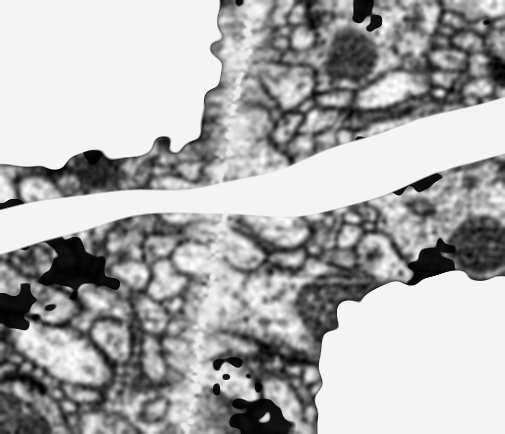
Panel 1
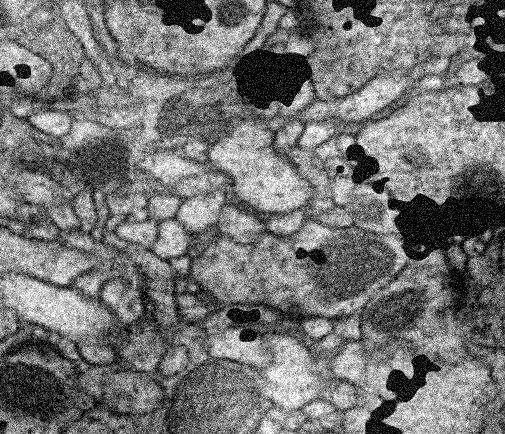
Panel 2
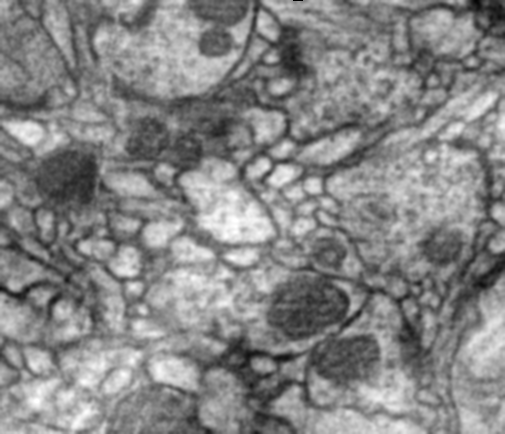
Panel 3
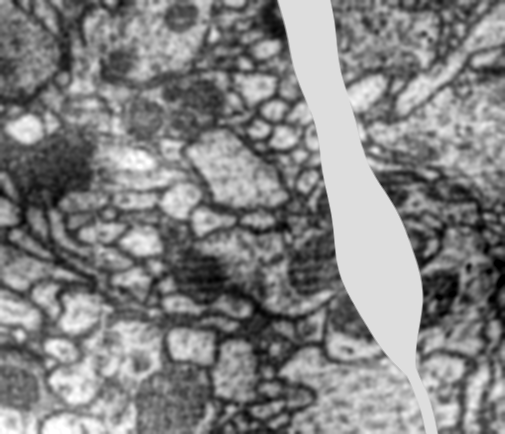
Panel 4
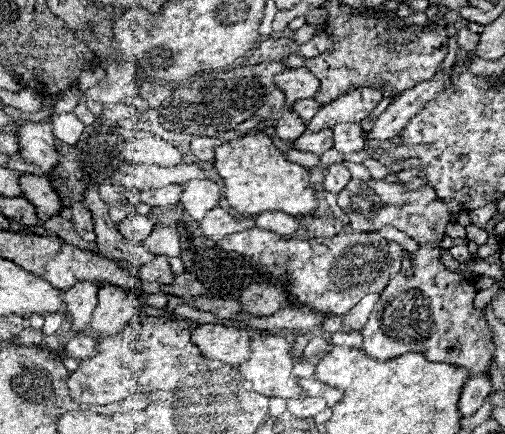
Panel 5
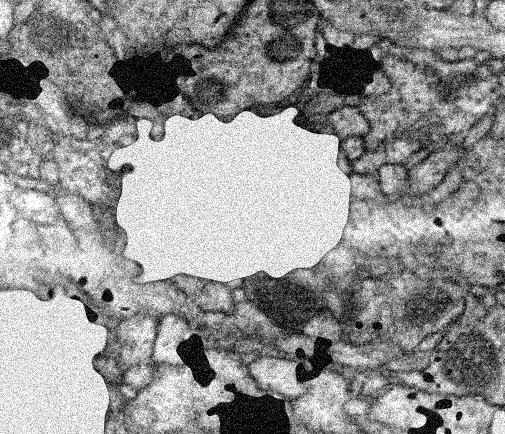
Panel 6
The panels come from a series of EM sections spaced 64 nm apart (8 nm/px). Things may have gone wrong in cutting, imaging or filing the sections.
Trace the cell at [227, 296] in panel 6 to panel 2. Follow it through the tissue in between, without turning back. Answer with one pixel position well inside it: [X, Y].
[162, 297]

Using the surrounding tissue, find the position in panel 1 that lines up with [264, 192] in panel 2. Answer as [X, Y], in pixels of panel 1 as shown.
[267, 224]

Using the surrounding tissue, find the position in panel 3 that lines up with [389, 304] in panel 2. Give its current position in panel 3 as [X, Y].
[337, 350]

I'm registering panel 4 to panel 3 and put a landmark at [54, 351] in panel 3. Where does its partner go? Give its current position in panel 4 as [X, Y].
[78, 341]

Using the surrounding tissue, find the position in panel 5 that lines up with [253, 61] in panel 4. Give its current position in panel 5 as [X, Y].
[297, 59]

